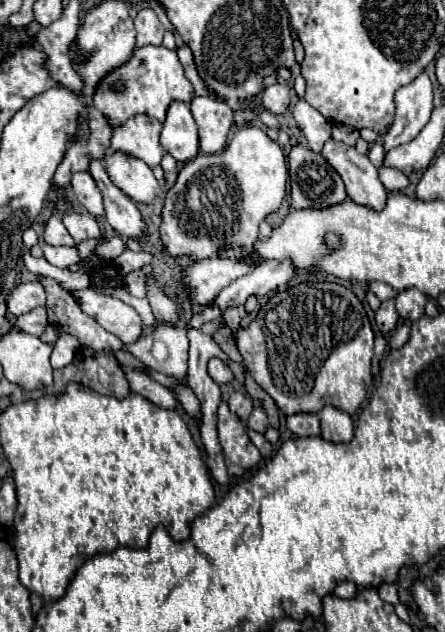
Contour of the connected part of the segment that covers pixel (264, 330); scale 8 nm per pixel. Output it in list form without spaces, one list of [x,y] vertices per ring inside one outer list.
[[[302,282],[288,290],[276,292],[260,308],[248,328],[236,332],[236,346],[254,380],[272,396],[282,414],[314,412],[326,404],[354,414],[366,398],[368,382],[372,382],[372,356],[375,333],[372,332],[366,310],[352,290],[334,282]]]

